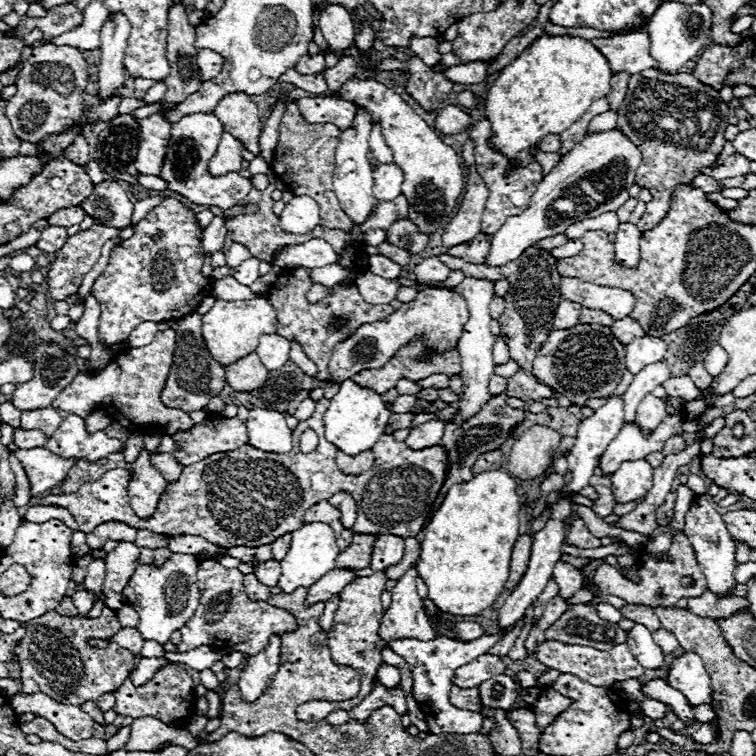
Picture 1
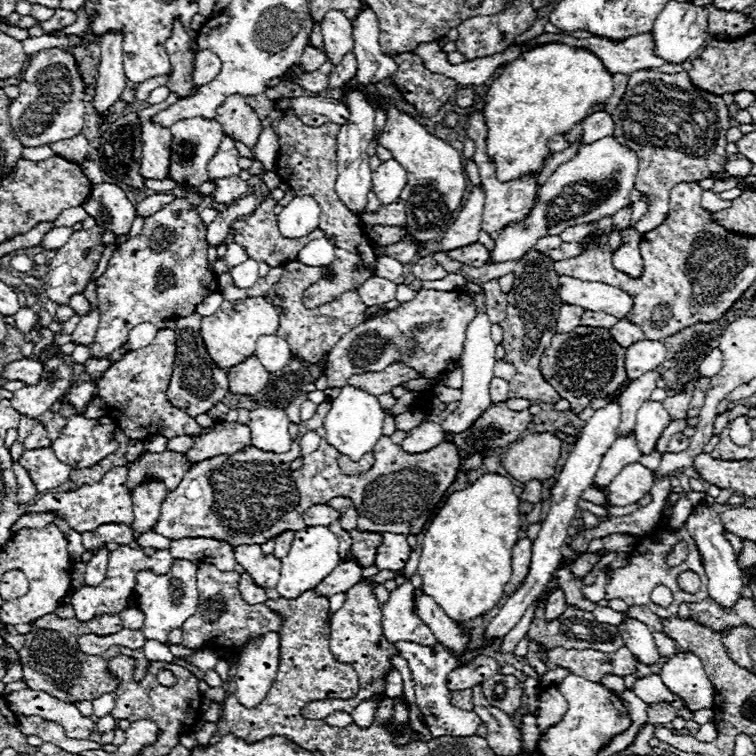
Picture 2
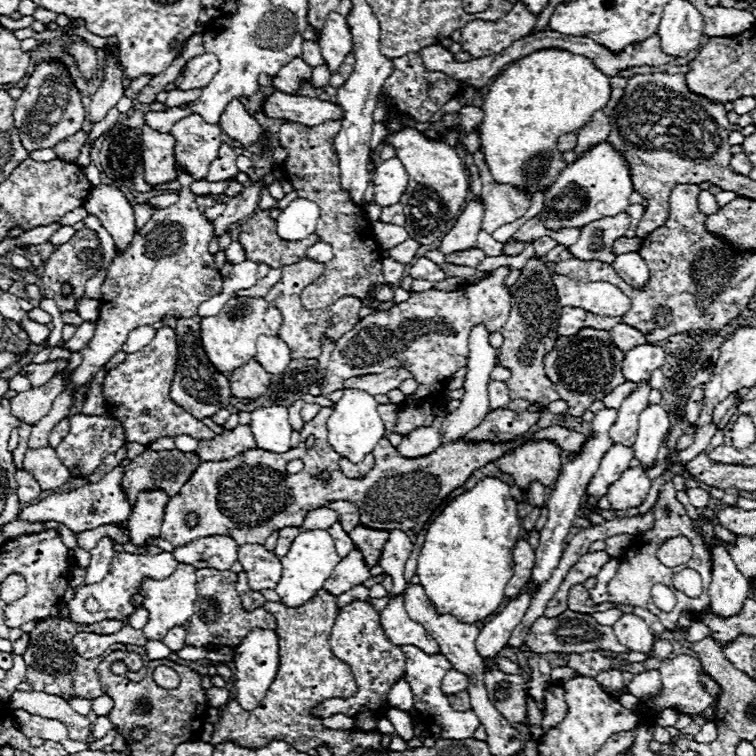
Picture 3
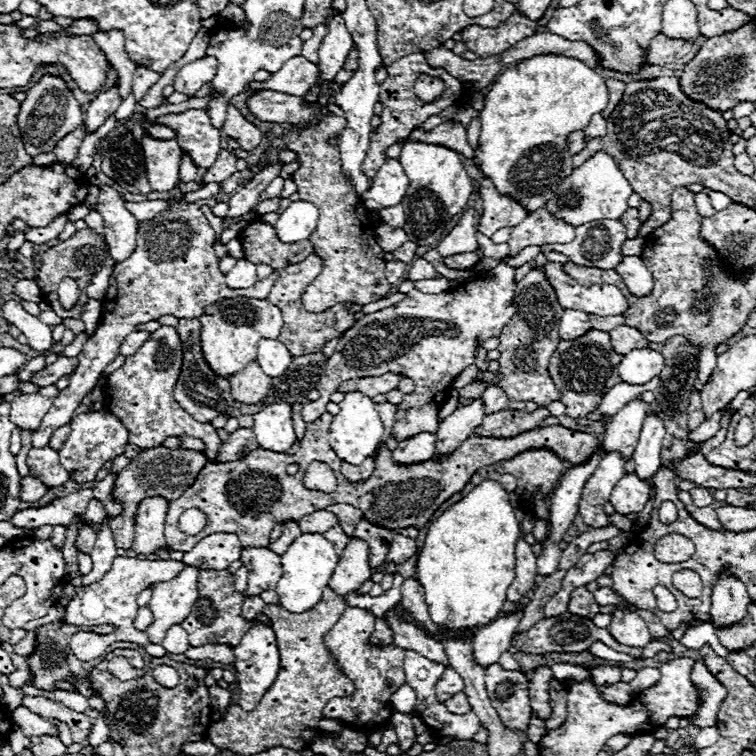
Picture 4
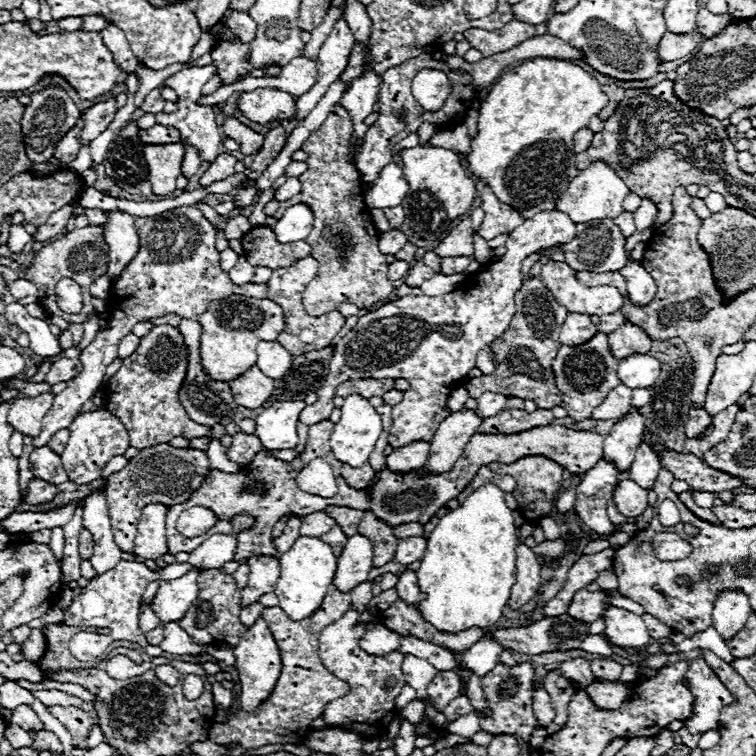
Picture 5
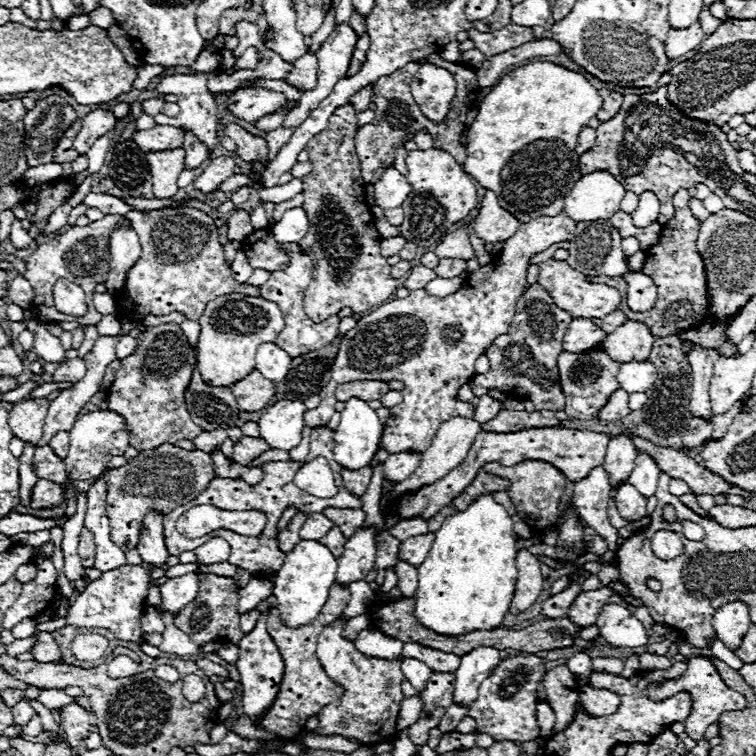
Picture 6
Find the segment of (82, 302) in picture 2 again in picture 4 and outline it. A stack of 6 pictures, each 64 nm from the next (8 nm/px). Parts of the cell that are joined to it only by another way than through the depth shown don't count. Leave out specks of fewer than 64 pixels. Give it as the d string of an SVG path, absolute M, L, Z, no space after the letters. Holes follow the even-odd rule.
M88 300L88 304L84 306L84 312L82 312L82 322L86 326L86 336L90 338L94 334L94 330L98 328L100 324L100 318L102 318L102 302L98 300Z

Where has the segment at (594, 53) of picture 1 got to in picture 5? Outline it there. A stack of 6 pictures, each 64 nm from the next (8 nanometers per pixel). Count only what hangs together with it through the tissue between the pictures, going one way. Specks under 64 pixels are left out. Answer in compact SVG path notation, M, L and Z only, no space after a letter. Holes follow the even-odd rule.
M534 58L506 74L502 74L492 86L488 96L480 104L478 134L472 138L472 152L466 156L468 170L484 184L488 184L500 202L512 206L522 218L532 218L540 210L556 210L556 200L568 188L570 180L580 172L576 168L574 134L588 126L590 118L596 116L608 104L600 84L580 66L574 66L556 58Z

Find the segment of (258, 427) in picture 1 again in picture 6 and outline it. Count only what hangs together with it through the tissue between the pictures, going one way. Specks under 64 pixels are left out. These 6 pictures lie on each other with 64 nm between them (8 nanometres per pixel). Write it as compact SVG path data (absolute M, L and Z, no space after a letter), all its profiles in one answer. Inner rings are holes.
M280 400L258 420L262 438L276 450L290 450L300 444L306 406L300 400Z

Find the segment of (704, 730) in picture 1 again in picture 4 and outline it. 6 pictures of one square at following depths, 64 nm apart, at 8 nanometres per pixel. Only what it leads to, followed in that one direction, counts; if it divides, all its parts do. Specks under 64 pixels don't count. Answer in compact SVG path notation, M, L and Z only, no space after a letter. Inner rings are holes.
M712 726L712 728L704 728L704 730L700 730L700 734L696 736L694 748L708 748L708 746L712 746L716 740L718 740L718 730L716 730L714 726Z

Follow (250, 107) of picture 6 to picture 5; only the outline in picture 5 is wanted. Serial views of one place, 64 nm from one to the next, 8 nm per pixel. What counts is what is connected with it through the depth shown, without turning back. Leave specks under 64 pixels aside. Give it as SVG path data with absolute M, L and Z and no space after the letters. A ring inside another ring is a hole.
M272 88L242 92L236 100L236 106L242 116L258 124L270 122L272 118L290 118L296 112L296 102L292 100L292 96L288 92Z

